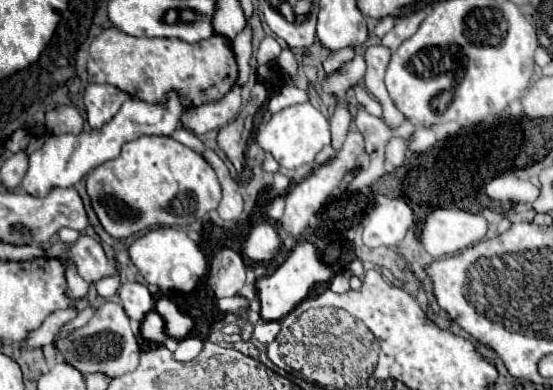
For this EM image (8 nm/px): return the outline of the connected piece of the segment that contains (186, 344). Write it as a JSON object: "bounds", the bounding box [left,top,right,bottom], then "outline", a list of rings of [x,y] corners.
{"bounds":[174,337,204,361],"outline":[[[186,337],[182,341],[178,341],[178,349],[174,351],[174,357],[178,361],[192,361],[200,351],[202,351],[204,341],[198,337]]]}

